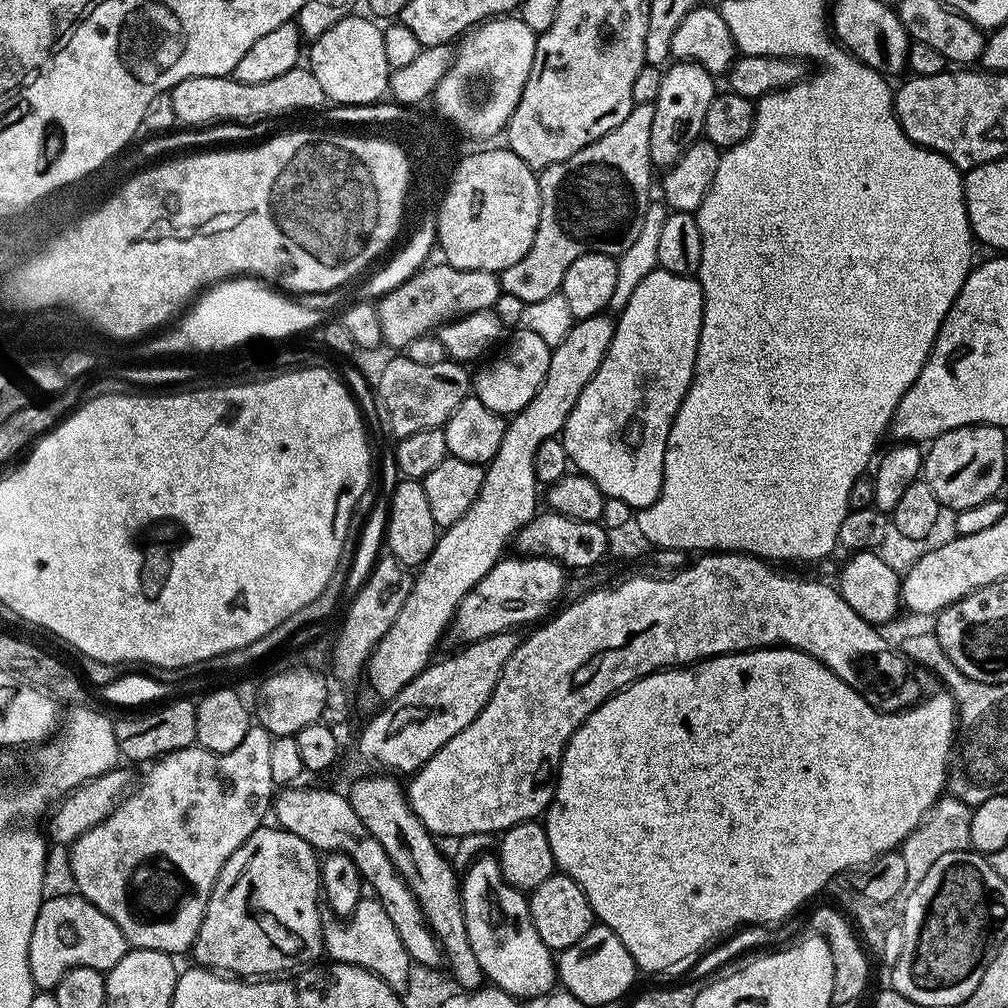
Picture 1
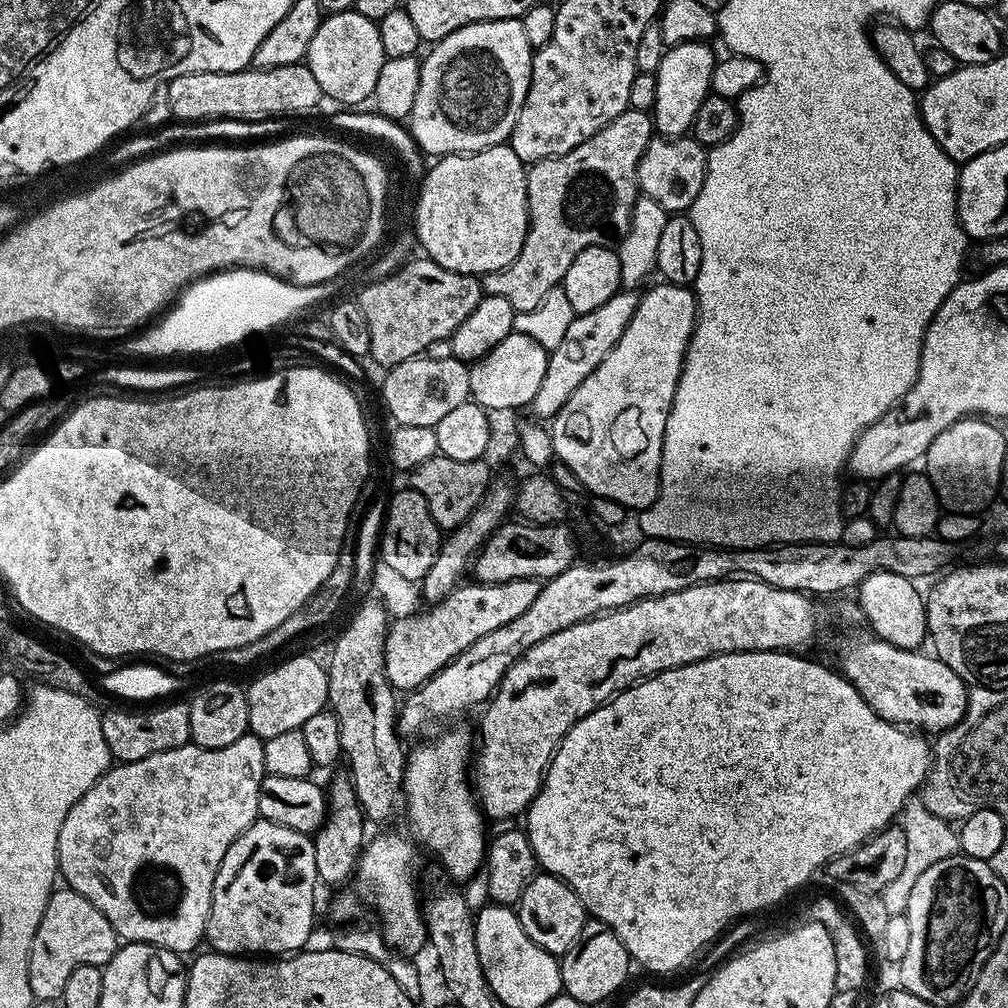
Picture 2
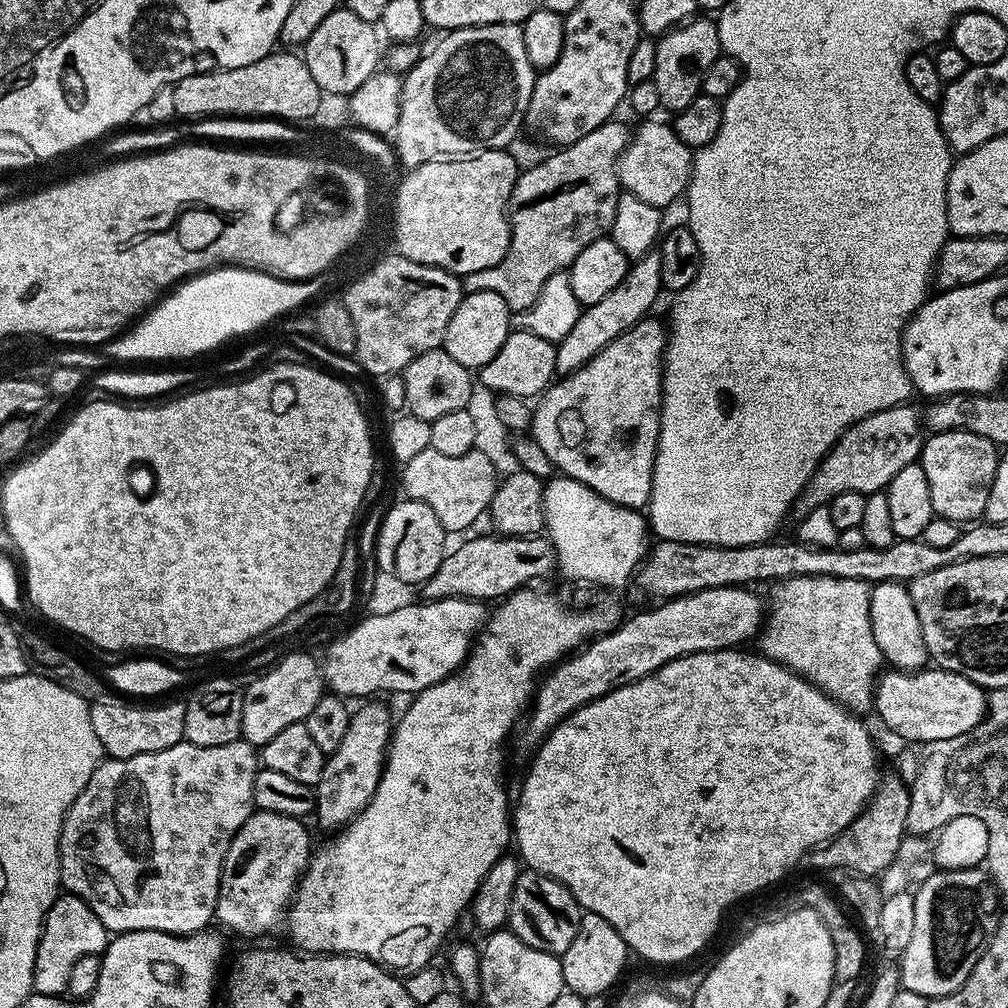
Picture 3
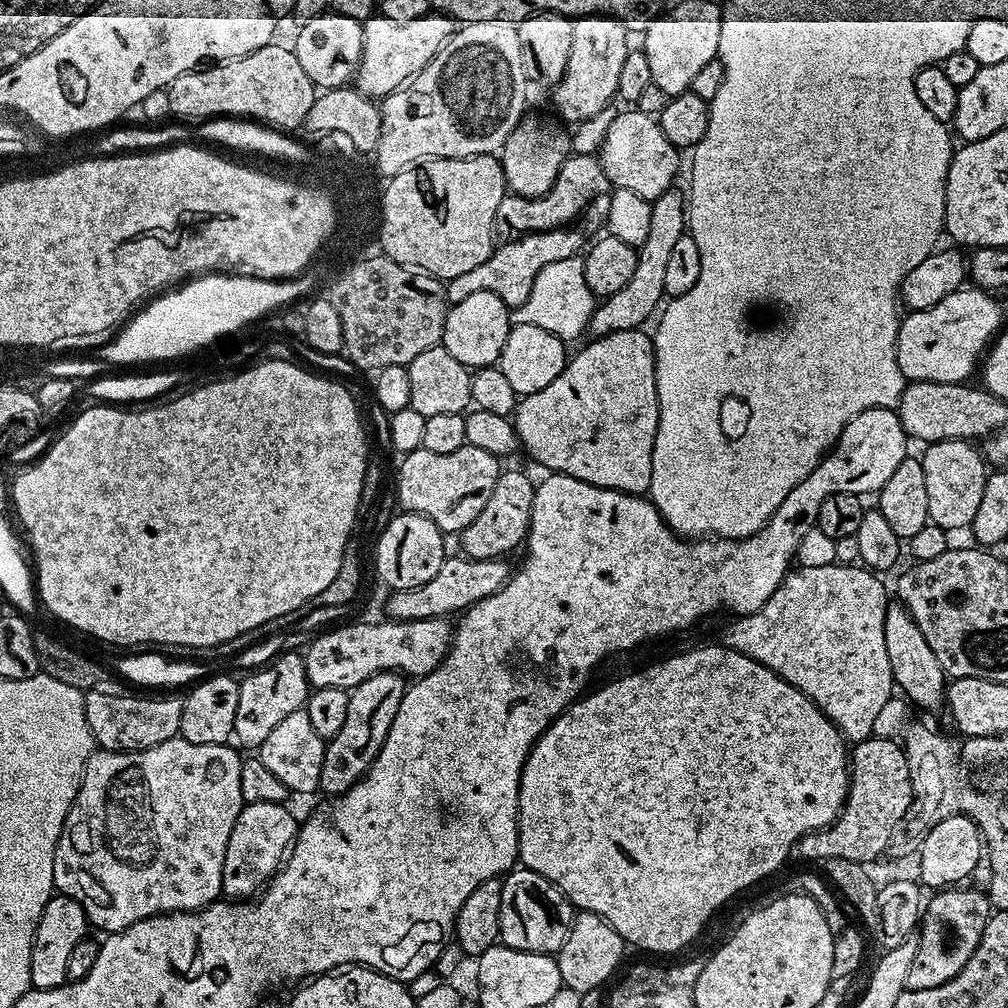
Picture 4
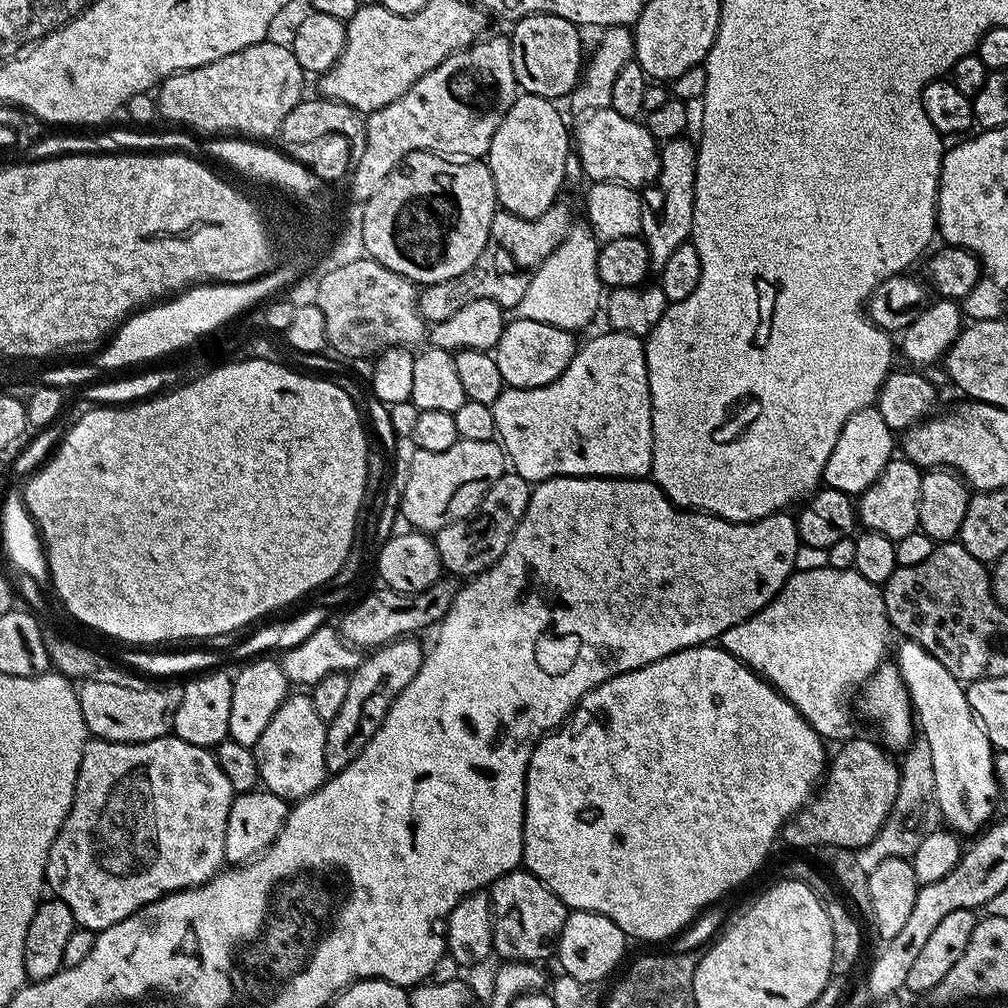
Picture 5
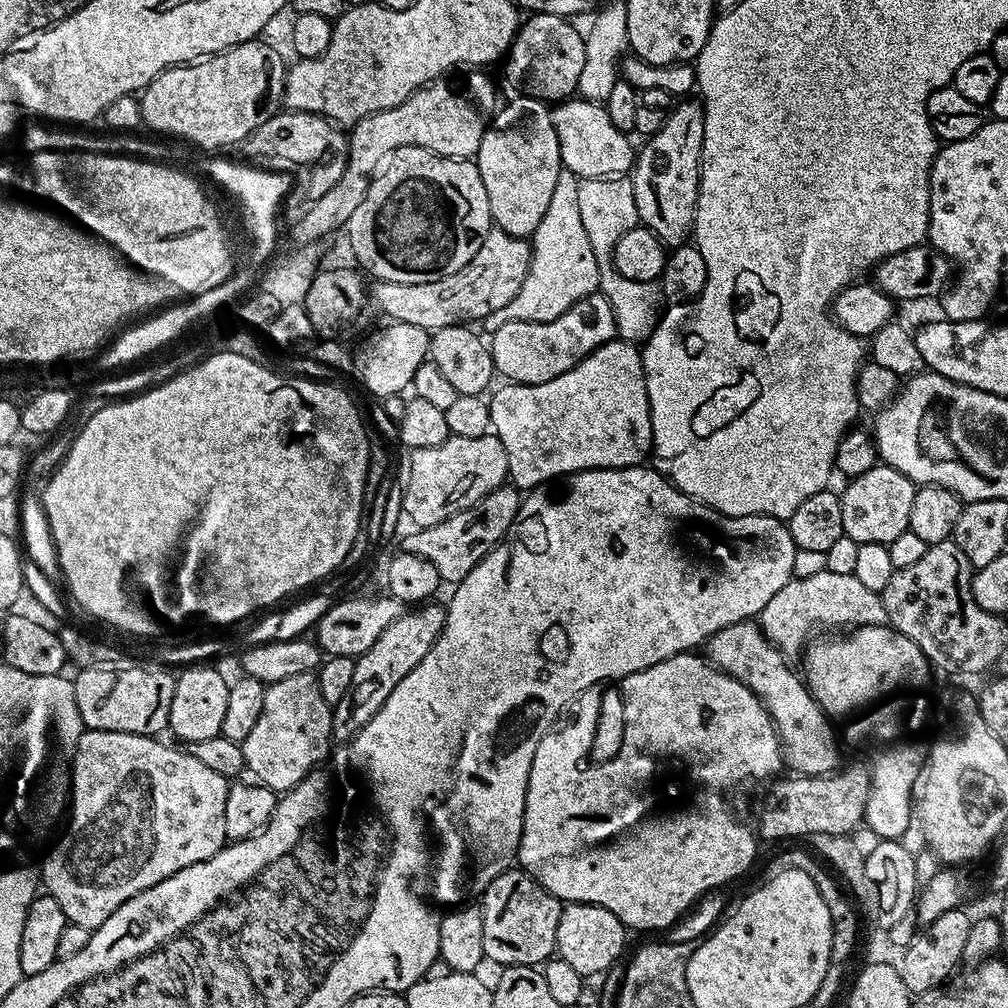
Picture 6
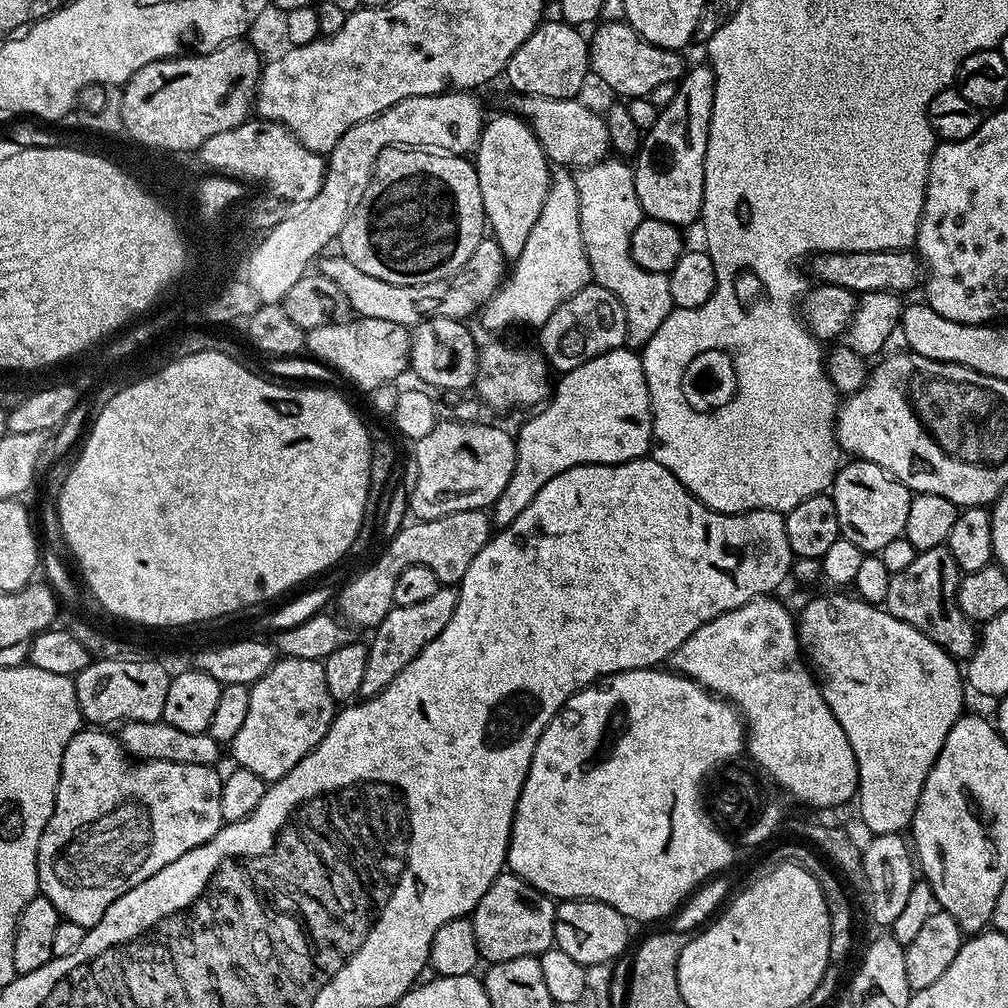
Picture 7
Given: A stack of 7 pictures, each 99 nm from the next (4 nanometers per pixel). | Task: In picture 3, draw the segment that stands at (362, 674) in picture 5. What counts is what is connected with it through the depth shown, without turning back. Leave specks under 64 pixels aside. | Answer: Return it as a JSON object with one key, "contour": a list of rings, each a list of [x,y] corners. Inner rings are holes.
{"contour":[[[372,698],[360,709],[355,709],[350,718],[350,727],[346,729],[346,735],[338,746],[338,750],[327,753],[324,765],[322,766],[322,778],[314,786],[314,817],[324,828],[339,830],[345,824],[350,823],[374,798],[374,790],[380,781],[380,775],[384,772],[384,762],[386,759],[386,749],[392,739],[394,731],[394,715],[384,704],[379,704],[379,699]]]}

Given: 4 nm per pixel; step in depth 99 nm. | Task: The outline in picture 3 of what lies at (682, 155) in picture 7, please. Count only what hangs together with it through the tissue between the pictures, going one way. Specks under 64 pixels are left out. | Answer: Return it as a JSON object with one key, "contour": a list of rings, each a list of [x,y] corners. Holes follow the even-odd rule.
{"contour":[[[659,251],[648,252],[642,259],[629,267],[626,278],[602,298],[602,302],[587,305],[581,311],[578,322],[570,329],[570,334],[556,344],[556,370],[560,374],[571,374],[579,370],[586,362],[593,360],[603,348],[623,332],[628,332],[635,324],[645,319],[648,312],[656,304],[660,292],[664,288],[662,282],[662,262]]]}

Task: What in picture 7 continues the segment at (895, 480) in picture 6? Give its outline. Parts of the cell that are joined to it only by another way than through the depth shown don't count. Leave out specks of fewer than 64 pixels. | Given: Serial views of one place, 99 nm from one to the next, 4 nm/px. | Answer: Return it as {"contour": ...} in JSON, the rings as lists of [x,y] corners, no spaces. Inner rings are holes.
{"contour":[[[852,458],[837,471],[830,495],[834,510],[838,510],[841,537],[854,542],[854,546],[866,554],[879,554],[886,542],[894,542],[894,538],[903,536],[914,494],[905,484],[892,479],[873,460]]]}

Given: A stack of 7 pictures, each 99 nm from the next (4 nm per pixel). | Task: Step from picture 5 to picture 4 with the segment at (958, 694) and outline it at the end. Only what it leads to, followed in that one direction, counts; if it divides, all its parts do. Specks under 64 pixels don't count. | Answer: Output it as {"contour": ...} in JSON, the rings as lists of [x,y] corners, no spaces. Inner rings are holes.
{"contour":[[[899,602],[889,603],[885,616],[885,638],[887,657],[890,658],[890,667],[893,670],[895,687],[917,709],[936,708],[946,700],[946,677],[938,658],[934,658],[934,650],[926,643],[922,630],[914,622],[914,618]]]}

